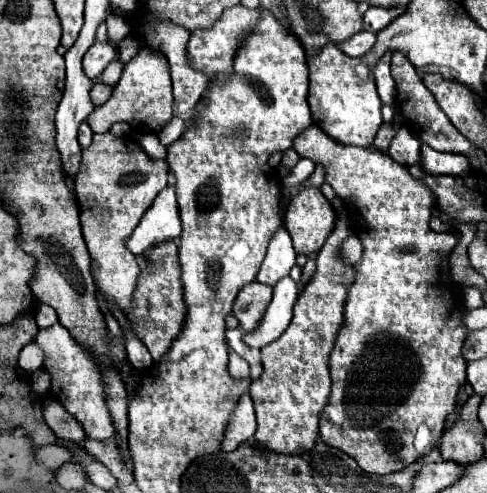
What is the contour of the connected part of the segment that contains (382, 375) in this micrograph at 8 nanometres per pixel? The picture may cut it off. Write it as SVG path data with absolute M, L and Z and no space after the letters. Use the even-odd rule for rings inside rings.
M309 127L305 133L301 133L295 143L293 143L293 149L301 155L301 157L307 157L311 161L315 161L317 165L321 165L325 169L325 181L335 189L337 197L343 201L345 205L345 211L349 211L349 219L351 219L351 227L357 227L357 235L363 243L363 249L365 249L365 255L361 259L361 263L357 263L357 279L353 283L353 287L349 289L349 299L347 299L347 305L345 305L345 321L343 321L343 327L337 335L337 341L335 341L335 347L331 351L331 359L329 359L329 369L331 369L331 381L333 381L333 387L331 387L331 397L329 397L329 403L325 405L323 413L321 413L321 423L319 423L319 429L321 429L321 439L323 443L327 443L329 447L335 447L335 449L341 449L345 451L349 457L353 457L357 461L357 465L365 471L365 473L375 473L375 475L387 475L387 473L395 473L395 471L401 471L405 469L407 465L419 461L425 453L429 453L433 447L439 445L439 439L443 435L443 429L445 429L445 417L455 409L455 399L457 399L457 391L459 391L459 385L465 381L465 369L467 369L467 363L465 359L461 357L461 347L463 347L463 341L465 341L465 335L467 335L467 329L463 327L461 319L465 315L465 303L463 303L463 297L459 297L457 293L457 285L453 283L451 279L451 273L449 273L449 255L453 251L453 247L457 245L457 239L455 235L451 233L435 233L431 227L429 227L429 221L431 221L431 213L435 209L435 197L429 193L429 187L425 187L423 183L419 183L415 177L411 177L411 173L407 171L405 165L393 161L385 151L379 151L379 149L363 149L363 147L357 147L357 145L341 145L341 143L335 143L329 135L325 135L319 127ZM405 245L413 245L415 249L405 253L401 251L401 247Z

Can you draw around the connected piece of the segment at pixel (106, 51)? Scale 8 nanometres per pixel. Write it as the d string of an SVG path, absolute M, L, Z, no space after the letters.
M93 43L89 47L89 51L83 55L83 71L85 75L89 75L89 79L99 77L103 73L103 69L117 59L117 47L113 43Z

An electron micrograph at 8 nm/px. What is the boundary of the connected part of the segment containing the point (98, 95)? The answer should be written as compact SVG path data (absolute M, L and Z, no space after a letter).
M95 83L95 85L93 85L93 91L91 91L93 105L103 105L103 103L109 99L111 91L113 91L113 87L107 87L107 85L103 85L103 83Z

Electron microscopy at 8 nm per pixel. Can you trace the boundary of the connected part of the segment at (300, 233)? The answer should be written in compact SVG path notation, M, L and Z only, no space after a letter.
M307 187L295 199L289 201L285 211L285 229L293 239L297 253L313 257L335 225L333 205L323 197L319 189Z

